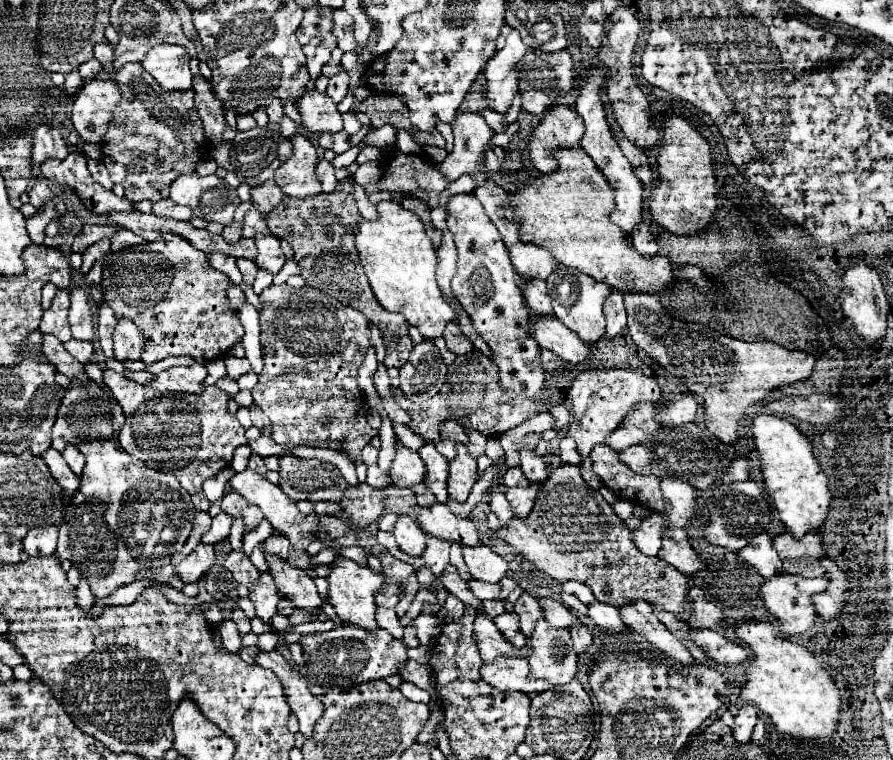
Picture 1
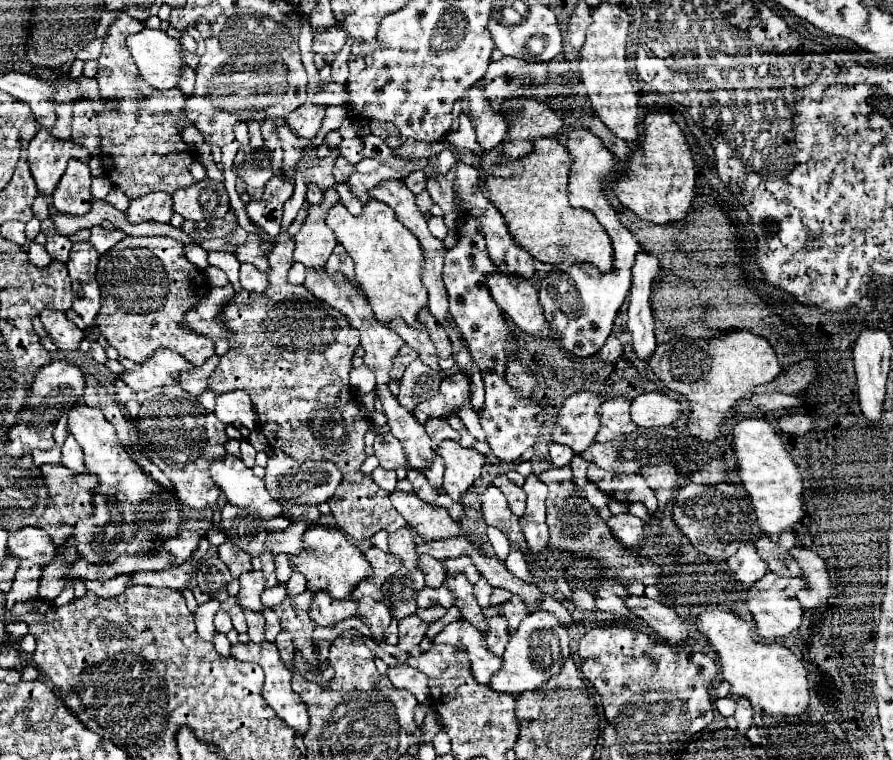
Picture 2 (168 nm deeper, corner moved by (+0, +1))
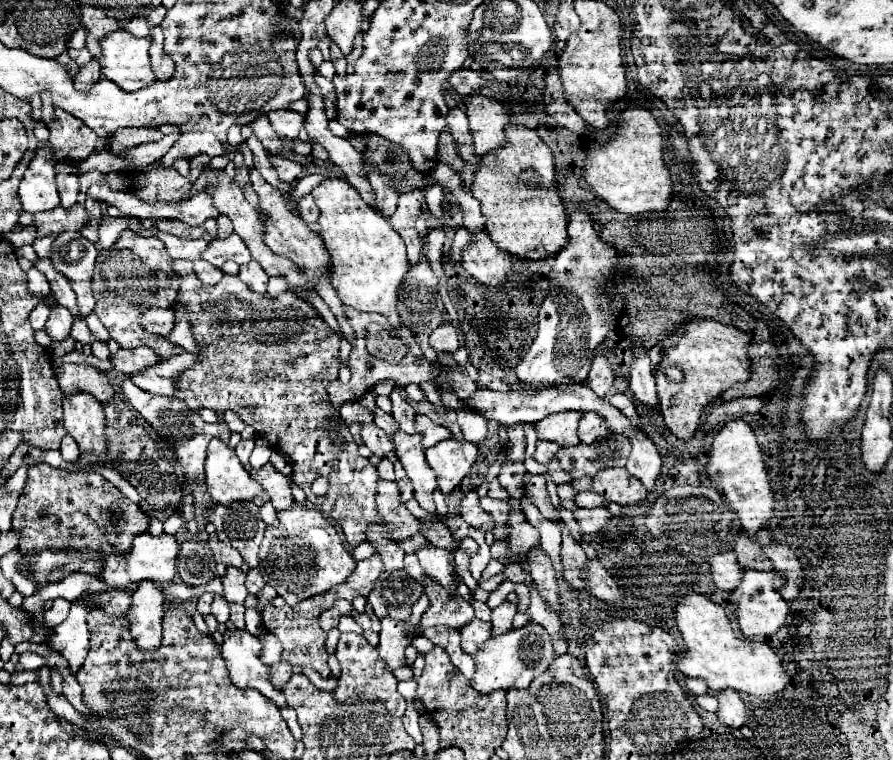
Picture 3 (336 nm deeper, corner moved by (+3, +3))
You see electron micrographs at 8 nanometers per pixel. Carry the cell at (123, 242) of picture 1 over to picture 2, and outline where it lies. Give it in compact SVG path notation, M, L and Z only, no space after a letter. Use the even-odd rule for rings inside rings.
M95 226L91 228L91 238L89 242L97 248L99 254L105 254L113 244L117 244L119 240L123 240L125 234L121 234L119 230L107 230L103 226Z

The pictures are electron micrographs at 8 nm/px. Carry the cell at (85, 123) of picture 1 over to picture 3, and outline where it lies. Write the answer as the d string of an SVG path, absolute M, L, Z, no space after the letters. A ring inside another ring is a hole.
M59 107L55 108L53 121L47 127L50 128L50 148L58 160L84 160L96 150L96 132Z

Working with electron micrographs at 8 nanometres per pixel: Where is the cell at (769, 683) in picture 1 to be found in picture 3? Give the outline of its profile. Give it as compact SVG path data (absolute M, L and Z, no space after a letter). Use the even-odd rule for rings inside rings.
M690 594L676 604L676 622L682 632L686 652L678 664L680 672L690 678L702 678L712 692L734 688L742 694L766 698L784 692L790 684L790 676L776 650L762 642L738 638L722 606L708 602L698 594Z

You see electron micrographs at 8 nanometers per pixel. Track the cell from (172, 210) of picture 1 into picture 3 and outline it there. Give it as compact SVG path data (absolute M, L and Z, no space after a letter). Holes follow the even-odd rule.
M102 216L100 228L98 228L98 234L100 234L98 246L110 248L120 238L120 234L124 230L132 230L132 232L140 234L142 232L142 218L136 218L136 216L118 216L118 218Z

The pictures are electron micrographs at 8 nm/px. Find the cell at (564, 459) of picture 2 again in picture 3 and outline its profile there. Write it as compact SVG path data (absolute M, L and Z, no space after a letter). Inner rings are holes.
M538 440L534 458L536 458L538 462L542 462L542 464L548 464L548 462L556 456L558 448L560 448L560 446L558 446L558 444L554 444L554 442L542 442L542 440Z

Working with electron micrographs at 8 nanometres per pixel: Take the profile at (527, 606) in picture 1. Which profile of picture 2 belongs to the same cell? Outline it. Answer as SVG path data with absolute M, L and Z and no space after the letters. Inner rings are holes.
M513 596L509 602L505 602L505 604L501 606L501 612L499 612L499 614L507 618L507 632L513 634L513 632L517 630L519 622L529 614L529 610L527 610L527 606L521 602L521 598Z

